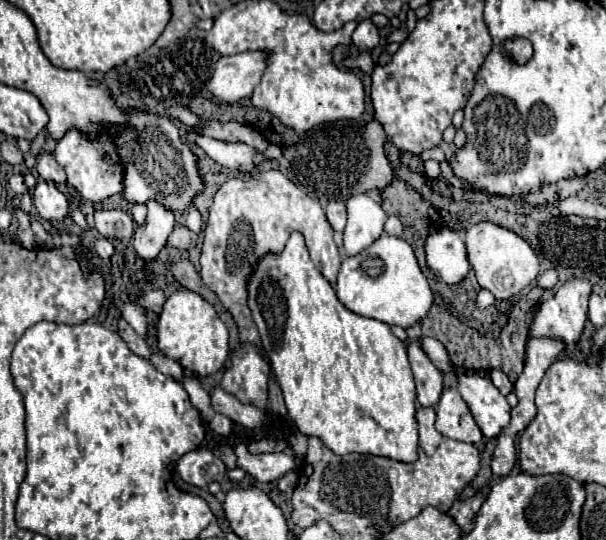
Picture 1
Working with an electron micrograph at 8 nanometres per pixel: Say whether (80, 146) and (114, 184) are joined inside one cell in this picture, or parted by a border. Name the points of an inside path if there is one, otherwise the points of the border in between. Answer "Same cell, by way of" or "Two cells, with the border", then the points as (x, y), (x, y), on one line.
Same cell, by way of (95, 170)

